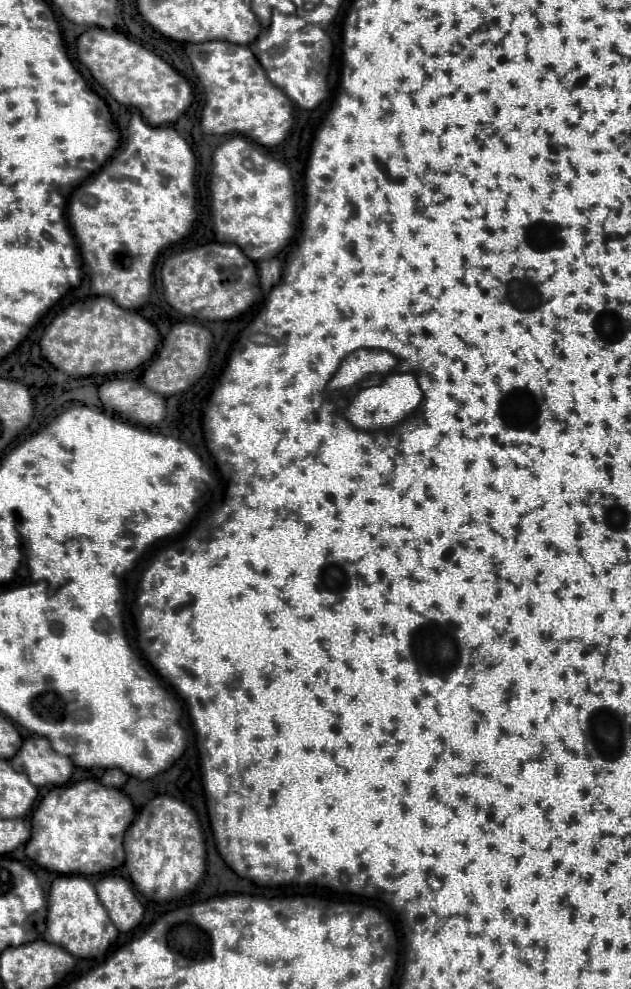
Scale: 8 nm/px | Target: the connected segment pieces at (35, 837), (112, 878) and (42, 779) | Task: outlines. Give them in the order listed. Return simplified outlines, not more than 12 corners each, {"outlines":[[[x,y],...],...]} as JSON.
{"outlines":[[[56,787],[26,855],[62,875],[124,863],[134,815],[120,789]],[[118,875],[96,893],[118,931],[132,931],[144,915],[130,883]],[[28,737],[10,765],[36,787],[64,785],[72,761],[46,737]]]}

